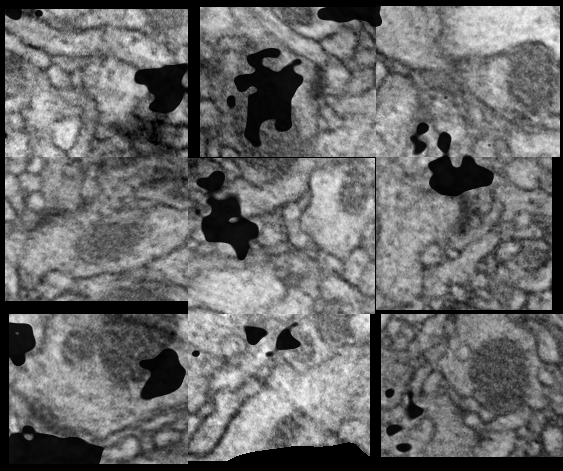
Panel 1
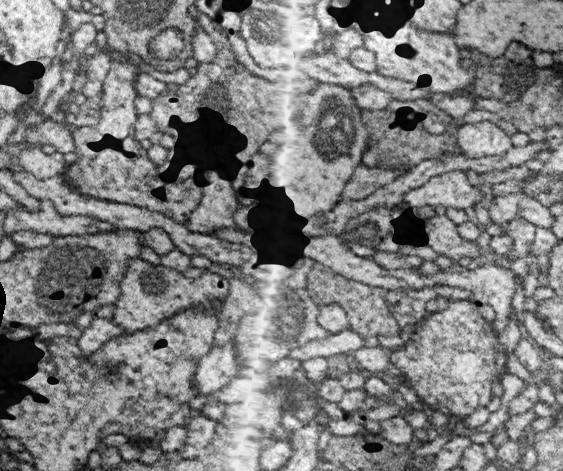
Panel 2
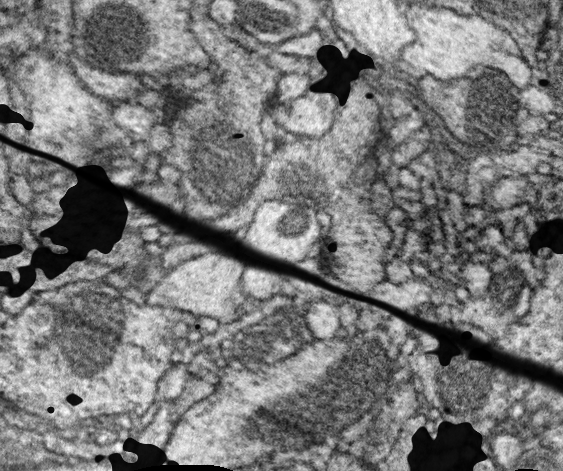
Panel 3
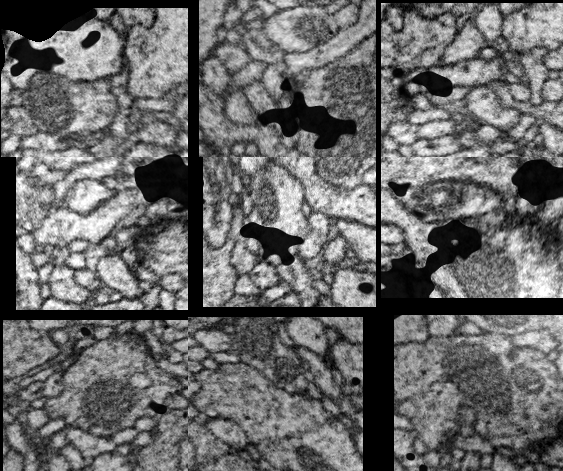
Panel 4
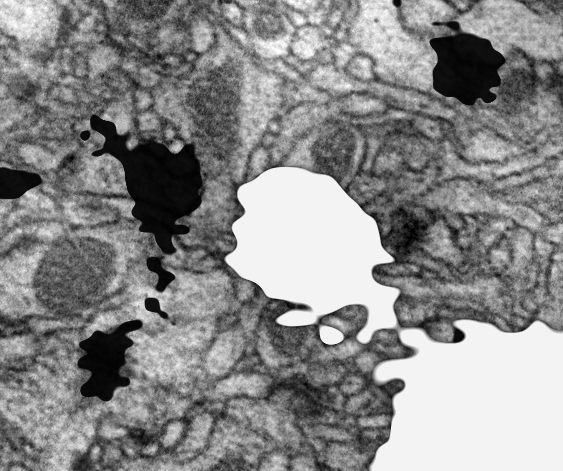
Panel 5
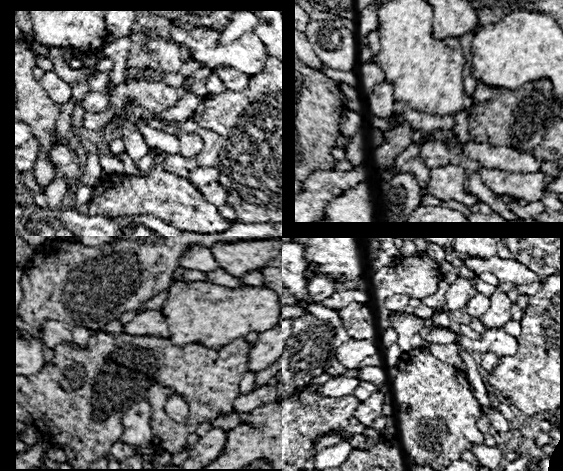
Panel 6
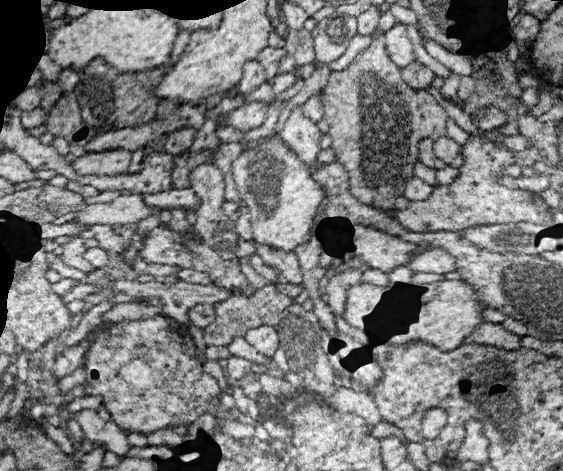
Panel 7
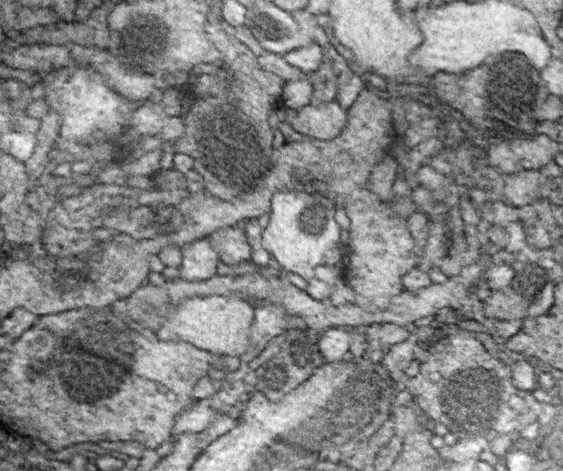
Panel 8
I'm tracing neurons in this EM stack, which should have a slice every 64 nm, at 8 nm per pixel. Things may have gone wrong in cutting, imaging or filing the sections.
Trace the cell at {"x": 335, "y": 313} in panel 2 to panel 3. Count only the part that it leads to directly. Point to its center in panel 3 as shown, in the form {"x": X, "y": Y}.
{"x": 322, "y": 321}

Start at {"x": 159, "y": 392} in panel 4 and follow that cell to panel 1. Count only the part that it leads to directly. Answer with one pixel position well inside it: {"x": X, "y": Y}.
{"x": 502, "y": 375}

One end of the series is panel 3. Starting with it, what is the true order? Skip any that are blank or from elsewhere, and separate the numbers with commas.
3, 8, 1, 4, 6, 7, 5, 2

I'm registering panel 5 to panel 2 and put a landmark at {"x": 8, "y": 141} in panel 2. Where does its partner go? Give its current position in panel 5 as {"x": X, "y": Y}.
{"x": 9, "y": 134}

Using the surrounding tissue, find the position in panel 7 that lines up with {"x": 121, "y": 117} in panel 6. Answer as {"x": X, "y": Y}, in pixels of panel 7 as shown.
{"x": 513, "y": 140}

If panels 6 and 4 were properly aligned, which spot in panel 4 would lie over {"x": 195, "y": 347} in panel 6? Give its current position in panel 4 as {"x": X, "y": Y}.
{"x": 410, "y": 342}

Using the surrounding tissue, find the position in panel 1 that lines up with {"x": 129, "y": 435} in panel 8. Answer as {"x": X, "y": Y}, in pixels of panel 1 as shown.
{"x": 184, "y": 403}

